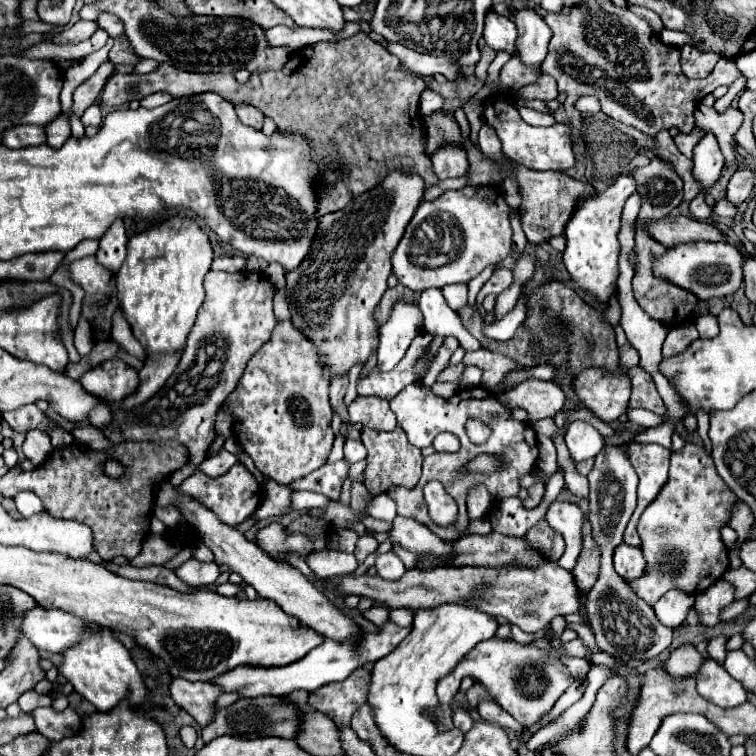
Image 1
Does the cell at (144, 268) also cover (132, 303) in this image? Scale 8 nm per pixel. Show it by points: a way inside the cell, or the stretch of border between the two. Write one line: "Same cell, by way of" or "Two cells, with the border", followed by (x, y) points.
Same cell, by way of (137, 283)

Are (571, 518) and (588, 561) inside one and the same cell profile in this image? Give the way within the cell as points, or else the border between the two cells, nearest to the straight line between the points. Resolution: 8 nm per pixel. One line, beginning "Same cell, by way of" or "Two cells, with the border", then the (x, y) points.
Two cells, with the border (572, 571), (572, 569), (577, 565), (581, 550), (583, 549), (582, 529), (585, 525), (585, 522), (588, 521)

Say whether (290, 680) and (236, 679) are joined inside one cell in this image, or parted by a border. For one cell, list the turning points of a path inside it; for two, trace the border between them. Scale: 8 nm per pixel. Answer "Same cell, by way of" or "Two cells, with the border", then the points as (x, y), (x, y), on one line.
Same cell, by way of (268, 679)

